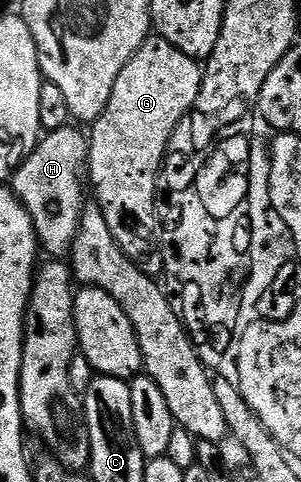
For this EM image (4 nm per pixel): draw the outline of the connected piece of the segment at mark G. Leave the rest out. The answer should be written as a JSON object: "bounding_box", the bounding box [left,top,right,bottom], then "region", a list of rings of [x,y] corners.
{"bounding_box":[86,35,203,259],"region":[[[158,35],[148,36],[141,48],[129,59],[125,76],[113,87],[113,95],[105,111],[90,126],[86,172],[91,172],[91,185],[95,188],[97,208],[105,215],[113,239],[127,257],[140,259],[157,241],[155,231],[155,180],[161,177],[167,144],[182,117],[193,109],[203,82],[203,69],[194,57],[185,55],[173,43]]]}

